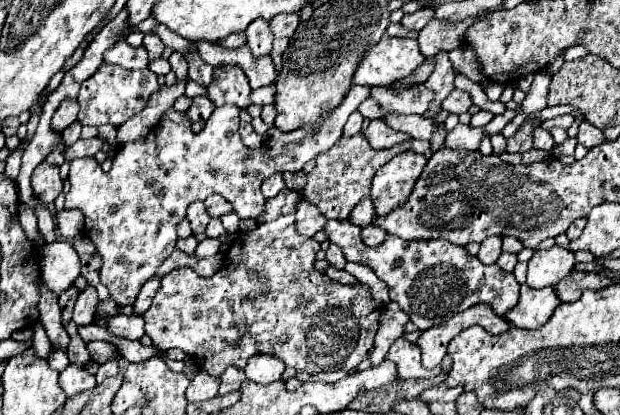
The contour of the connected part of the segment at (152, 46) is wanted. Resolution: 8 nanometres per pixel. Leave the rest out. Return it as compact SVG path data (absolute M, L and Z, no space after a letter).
M146 34L144 36L144 48L148 50L148 60L160 58L162 52L164 52L164 44L162 44L160 36L156 36L156 34Z

